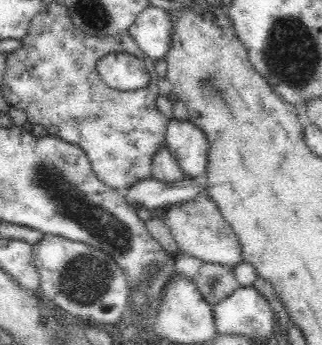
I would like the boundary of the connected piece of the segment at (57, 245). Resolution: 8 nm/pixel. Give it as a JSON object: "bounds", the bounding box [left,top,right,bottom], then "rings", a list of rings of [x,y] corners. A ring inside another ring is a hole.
{"bounds":[32,234,130,325],"rings":[[[53,234],[32,245],[33,263],[40,273],[39,299],[62,314],[69,314],[96,325],[119,325],[130,306],[129,286],[115,260],[95,248]]]}

